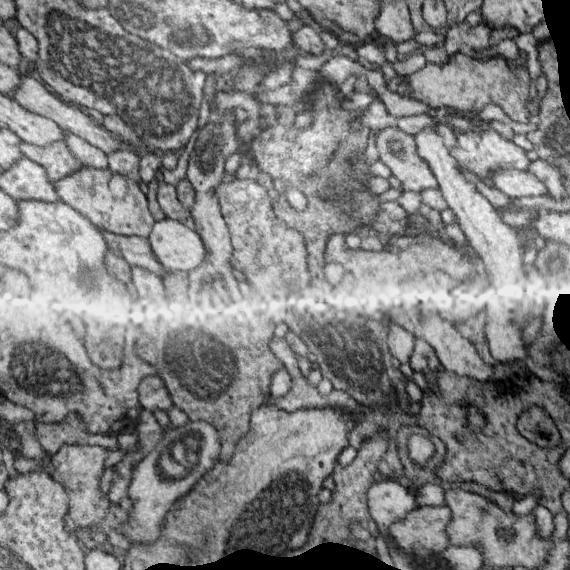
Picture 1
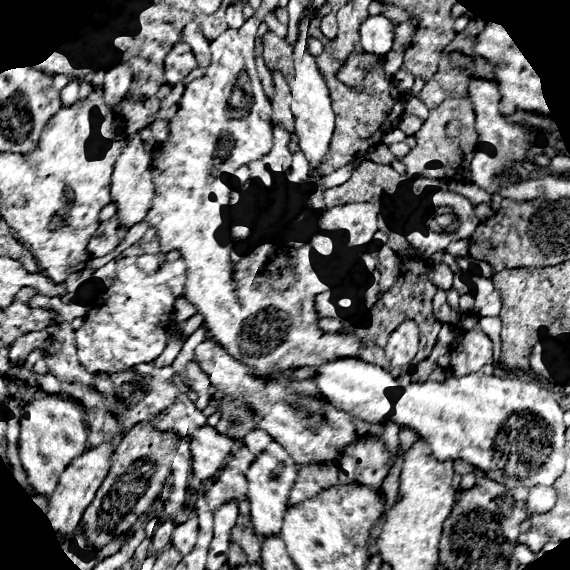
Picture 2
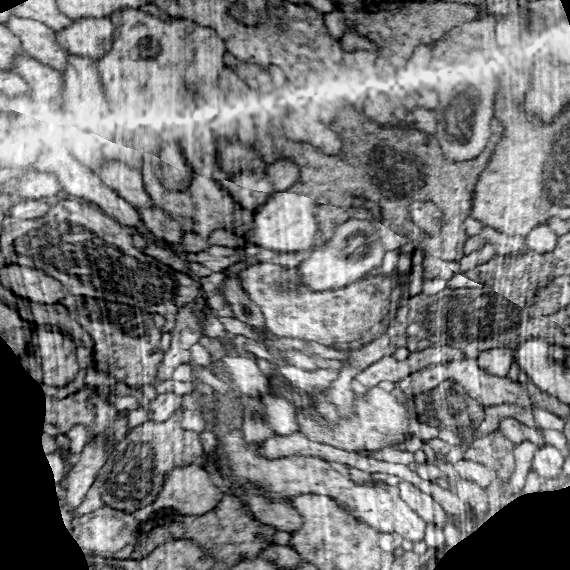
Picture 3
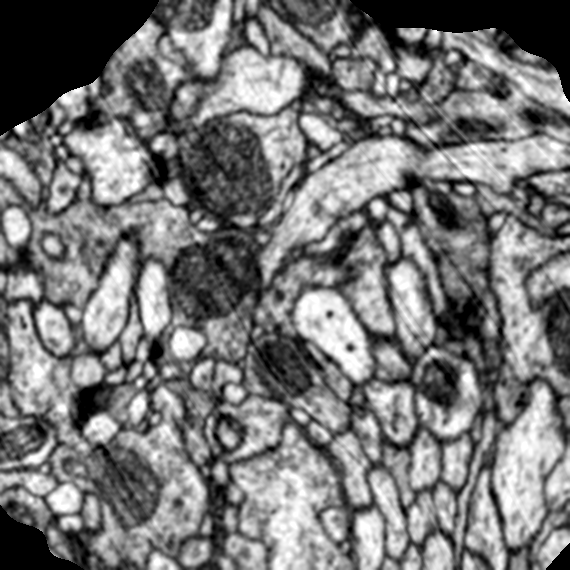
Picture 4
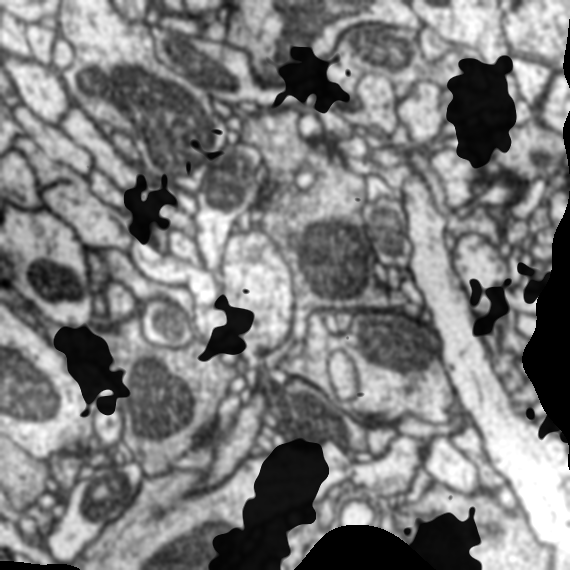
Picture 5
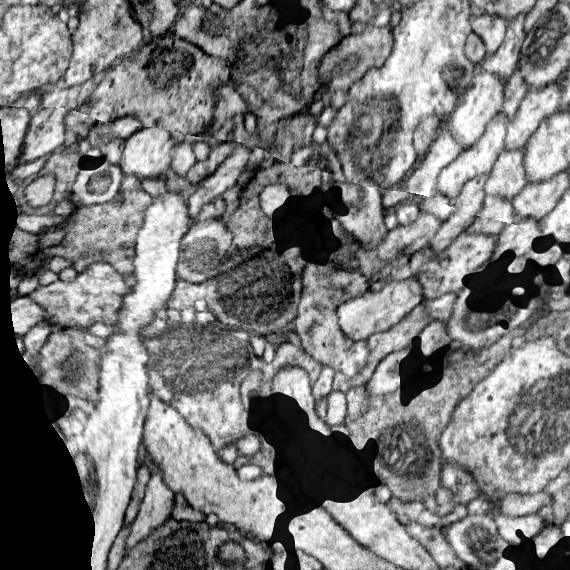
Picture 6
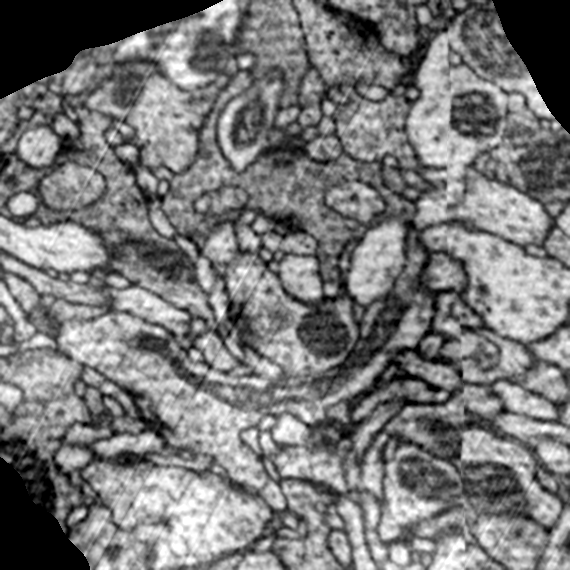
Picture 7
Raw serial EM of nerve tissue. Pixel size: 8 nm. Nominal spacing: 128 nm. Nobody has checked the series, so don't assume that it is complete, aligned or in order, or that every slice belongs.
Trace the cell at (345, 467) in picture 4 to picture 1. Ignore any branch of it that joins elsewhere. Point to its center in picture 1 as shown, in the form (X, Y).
(31, 94)

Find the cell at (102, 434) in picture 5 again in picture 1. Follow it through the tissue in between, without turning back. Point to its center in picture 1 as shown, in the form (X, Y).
(153, 396)

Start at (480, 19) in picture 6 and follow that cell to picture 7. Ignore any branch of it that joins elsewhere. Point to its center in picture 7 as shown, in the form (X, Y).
(557, 457)

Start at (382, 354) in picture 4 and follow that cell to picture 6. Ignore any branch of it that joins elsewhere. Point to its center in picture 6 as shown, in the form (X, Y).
(441, 309)

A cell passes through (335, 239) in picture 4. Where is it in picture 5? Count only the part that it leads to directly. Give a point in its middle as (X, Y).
(398, 365)

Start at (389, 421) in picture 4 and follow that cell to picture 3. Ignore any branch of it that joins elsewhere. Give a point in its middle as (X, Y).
(207, 206)

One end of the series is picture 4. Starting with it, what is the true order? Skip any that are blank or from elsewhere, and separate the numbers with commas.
4, 6, 5, 1, 3, 7, 2

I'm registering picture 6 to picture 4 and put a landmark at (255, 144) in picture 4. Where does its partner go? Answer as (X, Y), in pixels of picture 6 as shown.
(204, 396)

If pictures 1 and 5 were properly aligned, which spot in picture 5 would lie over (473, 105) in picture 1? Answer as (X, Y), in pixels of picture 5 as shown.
(476, 203)

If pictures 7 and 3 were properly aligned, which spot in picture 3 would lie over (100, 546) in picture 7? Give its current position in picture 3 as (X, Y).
(360, 562)

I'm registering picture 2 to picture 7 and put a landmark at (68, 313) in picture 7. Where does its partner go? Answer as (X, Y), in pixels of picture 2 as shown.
(254, 41)

